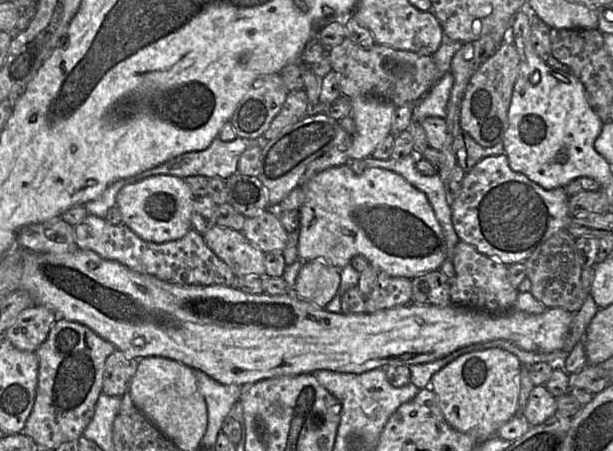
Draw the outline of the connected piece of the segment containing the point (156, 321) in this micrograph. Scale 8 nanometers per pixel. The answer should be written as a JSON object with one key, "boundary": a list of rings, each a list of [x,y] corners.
{"boundary":[[[78,248],[68,253],[38,253],[25,251],[23,273],[20,281],[21,289],[27,291],[33,300],[33,305],[42,305],[52,309],[58,317],[87,326],[97,335],[110,342],[128,358],[141,359],[144,357],[164,357],[178,361],[192,369],[198,369],[215,381],[224,385],[243,386],[264,379],[279,376],[293,376],[299,374],[313,374],[322,369],[342,373],[363,373],[389,364],[422,364],[441,359],[454,351],[473,344],[480,344],[496,339],[513,342],[523,350],[539,353],[553,352],[564,347],[565,337],[569,331],[573,314],[559,307],[548,308],[541,314],[528,314],[510,310],[502,314],[491,314],[452,303],[446,306],[408,304],[396,306],[375,313],[343,314],[328,312],[325,308],[299,298],[294,292],[284,295],[269,295],[267,293],[249,294],[232,286],[224,285],[178,285],[162,281],[154,276],[139,273],[125,265],[112,260],[103,259],[92,250]]]}

